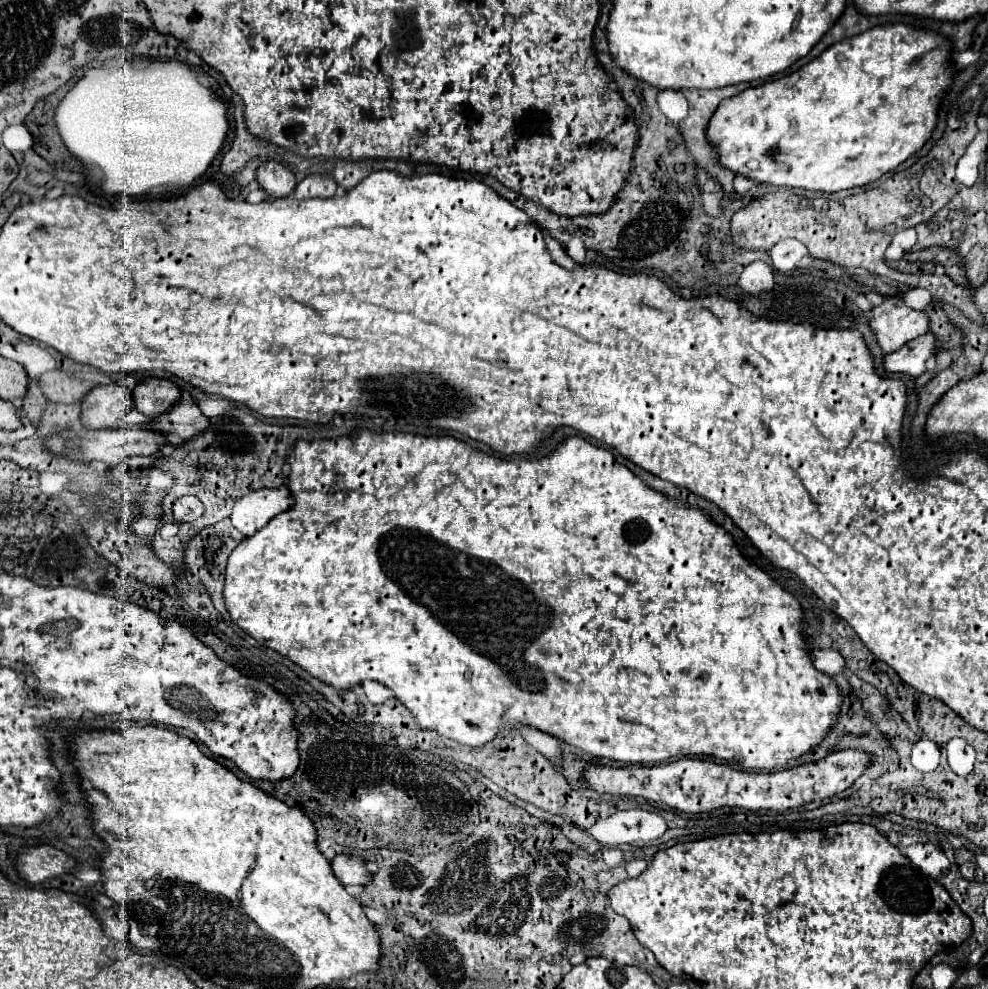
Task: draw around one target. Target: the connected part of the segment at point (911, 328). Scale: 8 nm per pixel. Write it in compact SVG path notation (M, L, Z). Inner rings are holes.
M899 295L885 297L881 305L869 311L867 317L885 355L929 331L927 313L907 307Z

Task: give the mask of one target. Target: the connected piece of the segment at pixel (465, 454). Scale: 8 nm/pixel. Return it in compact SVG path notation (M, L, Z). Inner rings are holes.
M359 429L357 435L351 435L351 437L319 439L319 441L309 441L309 443L299 441L297 449L293 449L293 457L289 457L289 465L291 465L289 489L293 493L295 505L289 511L273 517L261 531L243 539L233 549L233 553L229 555L229 561L227 561L227 569L225 569L223 599L225 599L225 607L231 615L231 621L235 625L239 625L247 635L251 635L261 645L271 647L277 653L289 657L295 665L309 671L315 679L327 683L329 687L345 691L345 689L351 689L355 685L361 685L365 679L379 681L397 693L397 699L409 711L413 711L417 723L423 729L433 729L447 739L453 739L457 743L471 745L471 747L479 747L483 743L493 741L499 725L507 725L507 727L531 725L531 727L537 727L539 731L551 733L553 737L565 741L567 745L573 745L573 747L583 749L585 753L591 753L593 757L603 757L603 759L613 759L613 761L623 761L623 763L643 763L643 765L655 765L655 763L661 763L665 759L681 757L681 755L683 757L711 755L711 757L739 763L745 769L773 769L777 765L787 765L791 759L797 759L797 757L809 753L813 747L817 747L825 739L829 729L837 723L837 717L841 713L839 703L843 703L843 697L841 697L841 691L839 691L835 679L817 671L813 661L811 661L811 655L807 649L807 637L805 637L805 631L801 627L801 621L805 617L801 603L797 603L797 599L791 593L787 593L779 583L775 583L757 565L749 563L741 555L733 537L723 527L713 523L699 507L693 507L693 505L685 507L681 501L673 501L673 499L665 497L663 493L647 487L625 465L619 465L607 449L595 447L595 445L591 445L579 437L569 437L549 457L533 459L533 461L525 461L525 459L515 461L515 459L501 459L501 457L485 455L485 453L465 445L463 441L453 439L453 437L423 437L423 435L401 433L401 431L371 433L367 429ZM627 527L631 529L629 537L623 535Z

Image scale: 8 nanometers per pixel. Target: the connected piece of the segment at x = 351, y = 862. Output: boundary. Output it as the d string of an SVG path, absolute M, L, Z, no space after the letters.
M335 855L329 863L333 875L343 885L363 885L369 881L369 871L365 869L365 863L359 855Z

